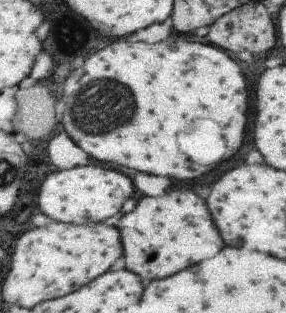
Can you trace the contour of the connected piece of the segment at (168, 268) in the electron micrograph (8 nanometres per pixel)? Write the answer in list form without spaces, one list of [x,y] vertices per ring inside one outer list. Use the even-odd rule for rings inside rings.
[[[170,190],[160,198],[150,198],[144,196],[138,202],[138,208],[131,213],[125,213],[119,222],[119,230],[121,231],[122,242],[126,244],[125,267],[128,270],[134,270],[140,278],[146,280],[156,280],[156,278],[166,278],[172,276],[192,264],[198,264],[204,258],[212,258],[216,256],[222,248],[224,248],[224,240],[210,216],[210,210],[206,206],[206,202],[192,190]]]

